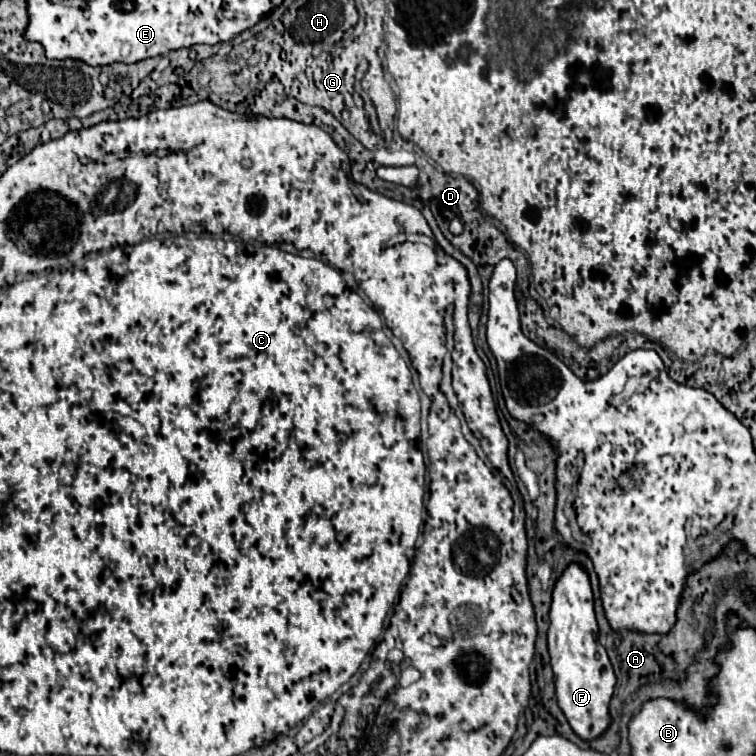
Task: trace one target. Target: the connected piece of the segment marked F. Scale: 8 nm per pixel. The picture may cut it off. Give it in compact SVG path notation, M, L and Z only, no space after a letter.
M570 564L552 590L548 636L558 706L582 740L596 740L610 728L612 722L608 706L614 696L616 676L606 650L598 642L598 622L594 616L590 578L578 564Z

